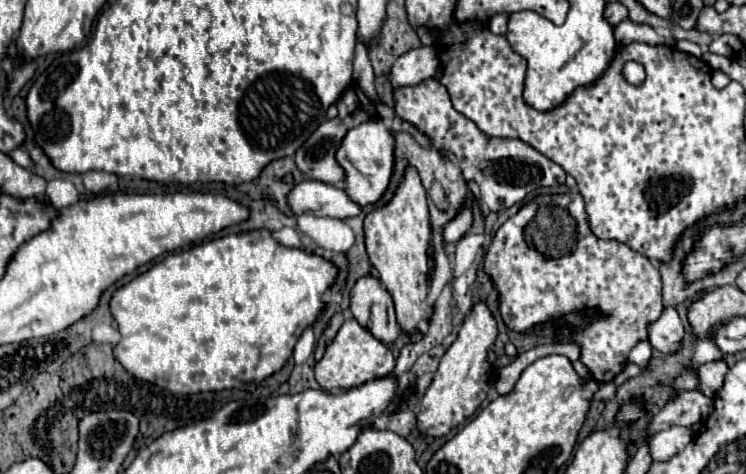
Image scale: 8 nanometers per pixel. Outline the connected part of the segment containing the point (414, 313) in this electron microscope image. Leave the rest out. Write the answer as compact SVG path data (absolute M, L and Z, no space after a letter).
M406 167L392 199L364 217L364 239L370 263L376 267L380 281L394 299L398 325L406 333L416 331L420 319L430 321L432 317L432 307L428 307L426 303L428 297L426 249L430 247L432 231L426 205L426 189L422 187L416 167Z

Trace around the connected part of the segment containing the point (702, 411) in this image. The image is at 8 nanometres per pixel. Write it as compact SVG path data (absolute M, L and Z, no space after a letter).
M698 389L682 393L672 403L664 405L664 409L650 419L648 437L644 441L648 441L654 433L668 429L672 425L694 425L698 421L704 421L708 413L712 413L710 397L704 397L704 393L700 393Z

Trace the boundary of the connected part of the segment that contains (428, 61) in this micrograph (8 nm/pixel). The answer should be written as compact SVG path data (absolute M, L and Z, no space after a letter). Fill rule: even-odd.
M420 47L412 49L396 59L390 71L392 87L404 85L418 85L424 79L434 77L438 67L438 55L434 47Z

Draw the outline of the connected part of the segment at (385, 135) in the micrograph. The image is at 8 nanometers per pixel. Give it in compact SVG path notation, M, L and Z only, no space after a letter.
M382 119L360 123L356 129L350 129L344 135L344 141L340 141L340 147L336 149L336 161L346 173L344 191L348 193L348 199L356 201L358 205L376 203L388 189L394 165L394 139L390 129L382 123Z

